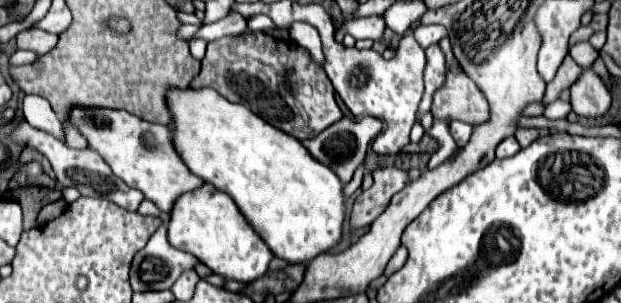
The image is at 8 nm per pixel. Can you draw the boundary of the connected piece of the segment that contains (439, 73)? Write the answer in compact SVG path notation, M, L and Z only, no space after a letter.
M439 45L427 47L425 55L427 55L427 65L425 65L425 93L423 93L423 99L421 99L415 123L419 123L421 115L431 109L431 97L433 97L435 89L439 89L443 85L443 81L445 81L445 57L443 57Z

